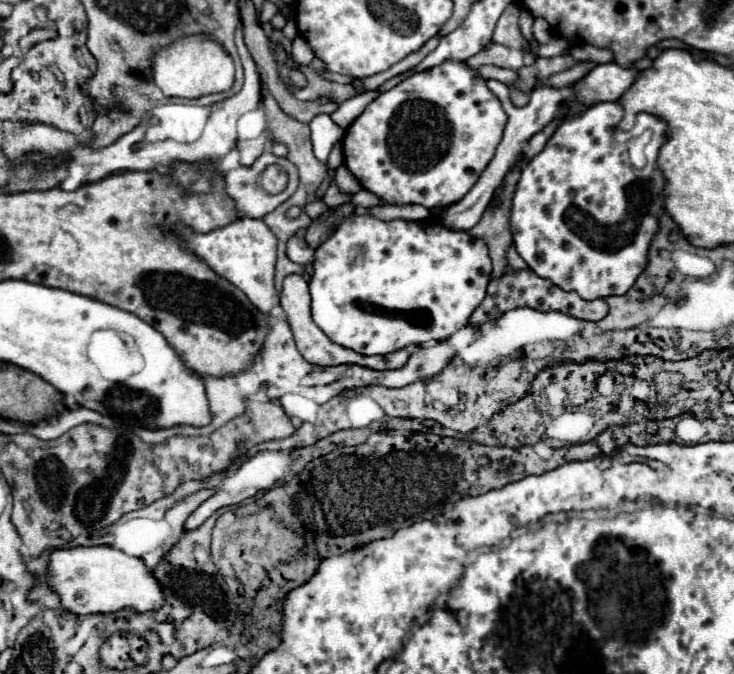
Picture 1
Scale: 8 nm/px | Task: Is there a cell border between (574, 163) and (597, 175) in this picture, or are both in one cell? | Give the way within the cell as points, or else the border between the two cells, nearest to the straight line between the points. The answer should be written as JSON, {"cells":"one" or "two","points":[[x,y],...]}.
{"cells":"one","points":[[587,170]]}

